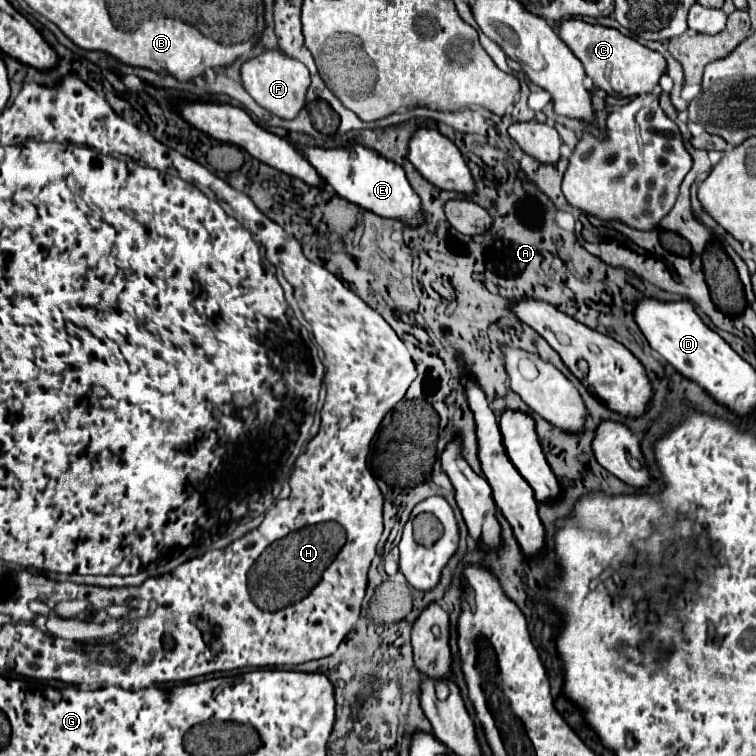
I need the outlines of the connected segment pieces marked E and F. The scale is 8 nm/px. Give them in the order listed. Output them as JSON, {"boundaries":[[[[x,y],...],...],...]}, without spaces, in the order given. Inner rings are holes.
{"boundaries":[[[[351,143],[346,150],[354,159],[350,159],[342,149],[324,149],[316,145],[298,145],[296,149],[306,157],[306,161],[310,161],[310,165],[314,165],[322,181],[350,203],[356,203],[388,219],[400,219],[408,225],[420,225],[424,221],[420,197],[412,191],[404,169],[394,161],[378,155],[374,149],[368,149],[360,143]]],[[[266,49],[258,57],[248,59],[242,65],[240,75],[242,75],[242,85],[250,93],[250,97],[260,107],[270,111],[272,115],[278,115],[284,119],[294,119],[298,115],[298,111],[306,105],[306,89],[310,85],[310,73],[300,61],[282,53],[280,49]]]]}

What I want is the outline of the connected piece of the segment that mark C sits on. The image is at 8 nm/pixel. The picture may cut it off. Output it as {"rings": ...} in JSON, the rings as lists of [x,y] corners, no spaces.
{"rings":[[[570,18],[560,25],[560,37],[582,61],[584,71],[592,79],[594,87],[604,89],[608,95],[632,97],[654,93],[658,89],[660,77],[666,73],[666,59],[660,53],[640,45],[632,37],[622,35],[618,29]]]}

